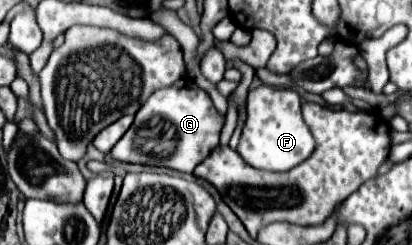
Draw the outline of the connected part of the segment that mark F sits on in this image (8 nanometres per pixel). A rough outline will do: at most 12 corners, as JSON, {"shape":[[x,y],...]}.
{"shape":[[248,92],[238,154],[286,172],[314,152],[300,96]]}

